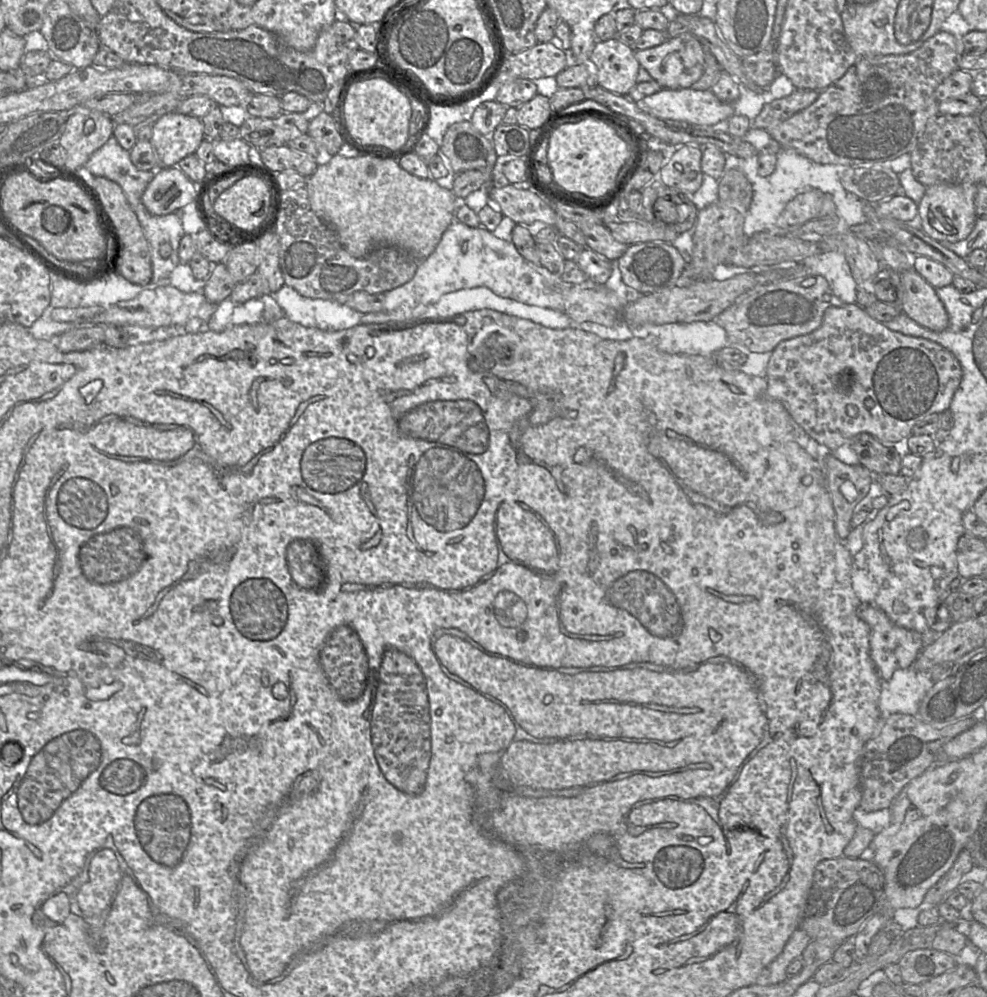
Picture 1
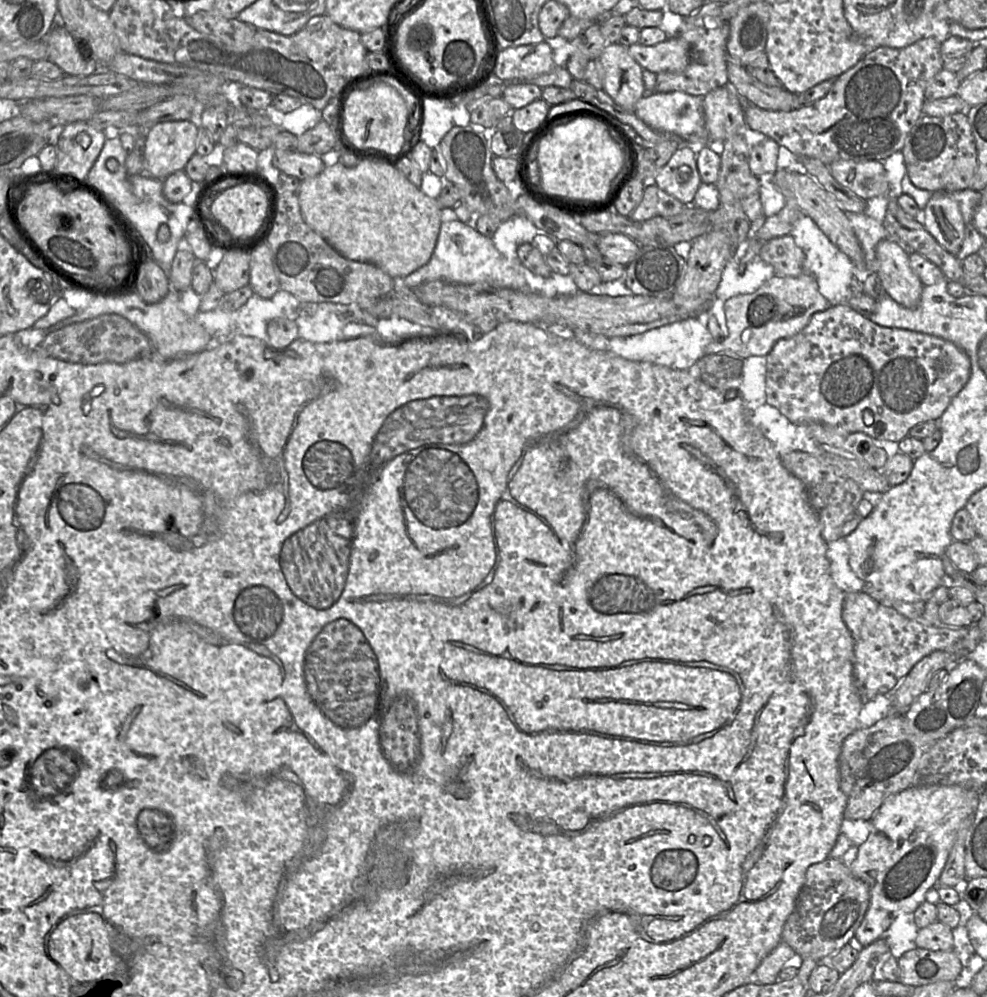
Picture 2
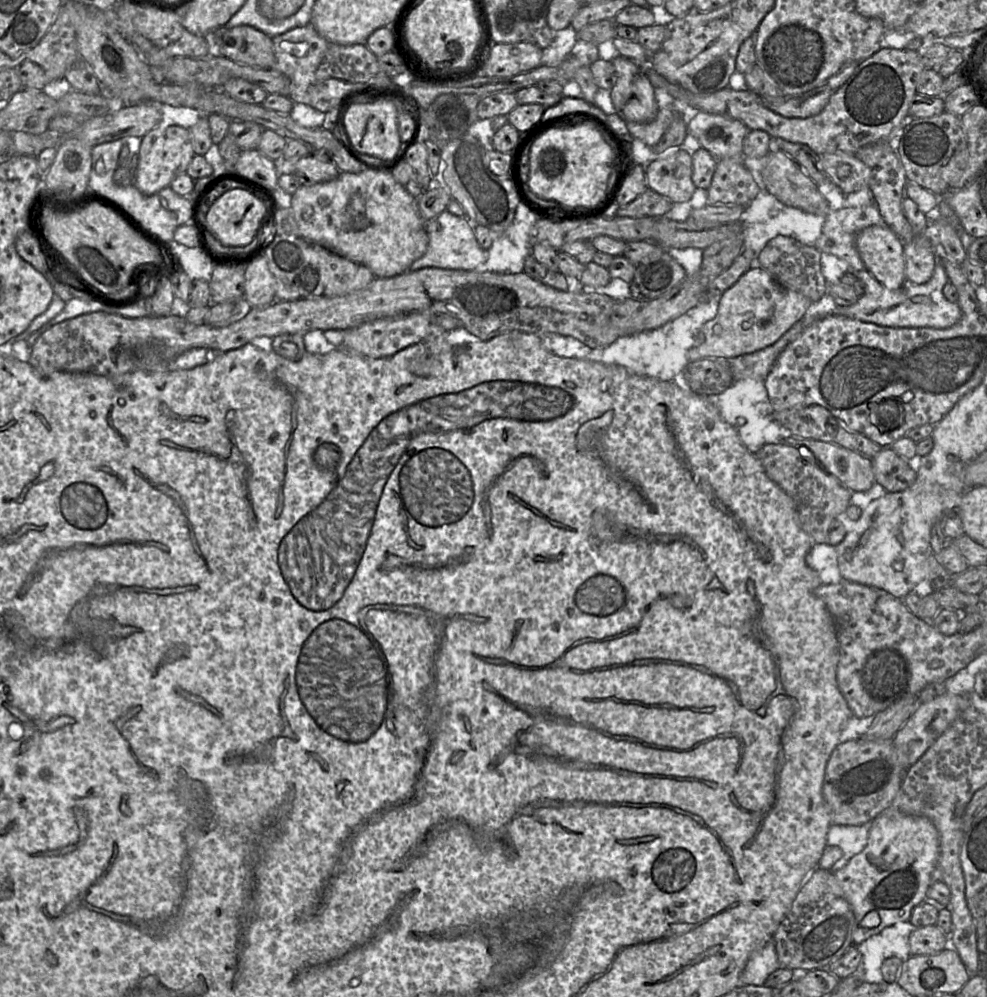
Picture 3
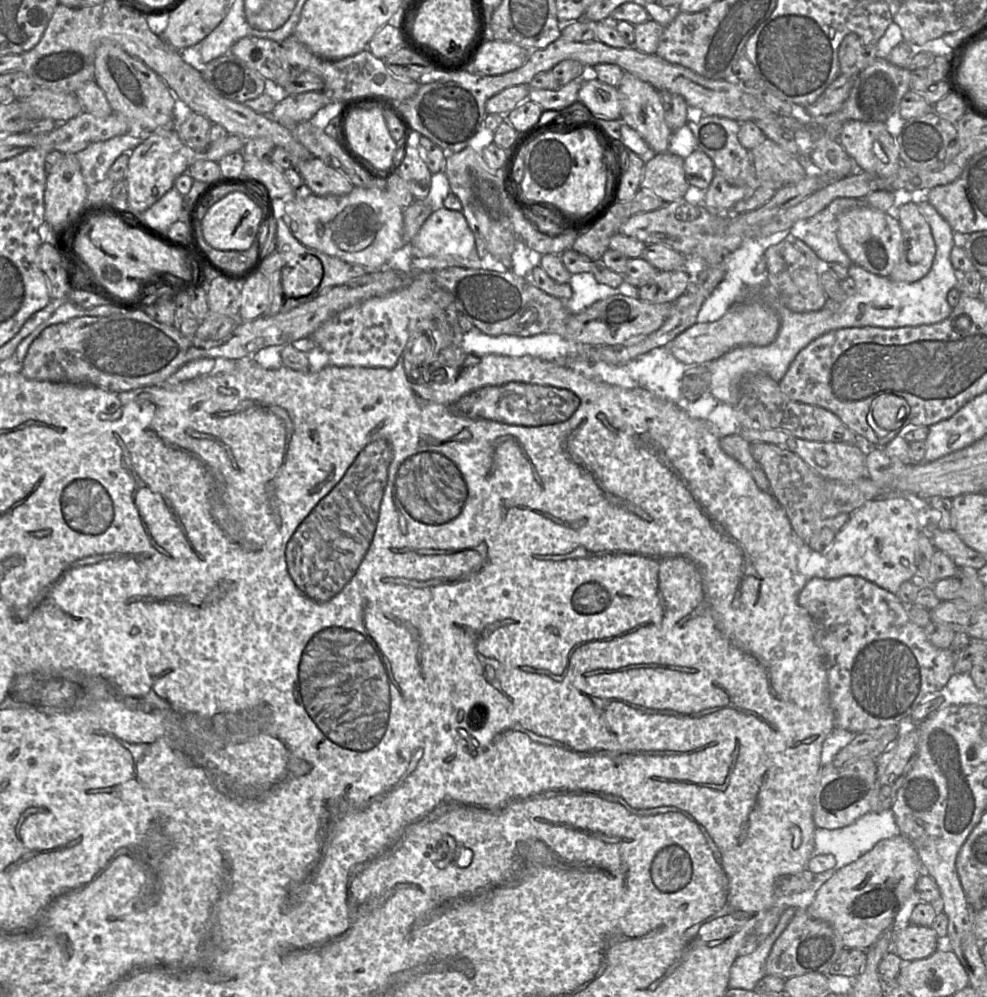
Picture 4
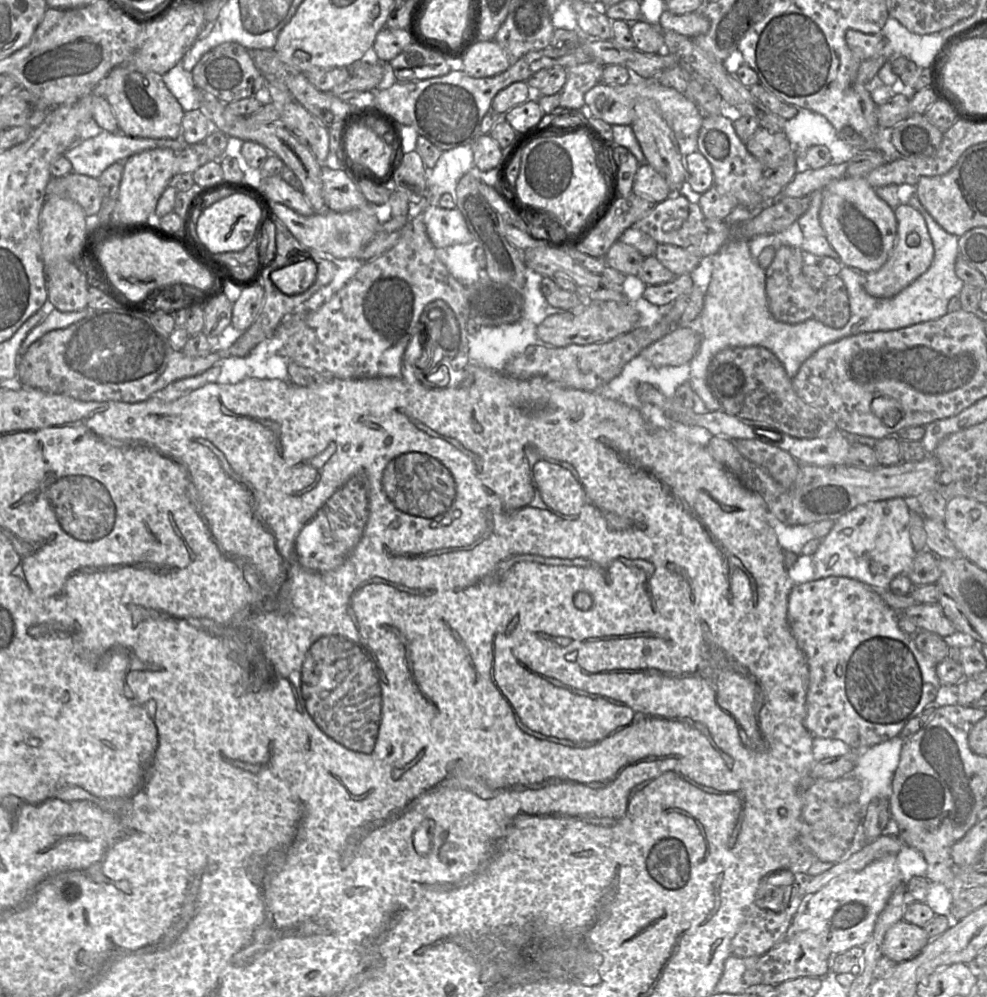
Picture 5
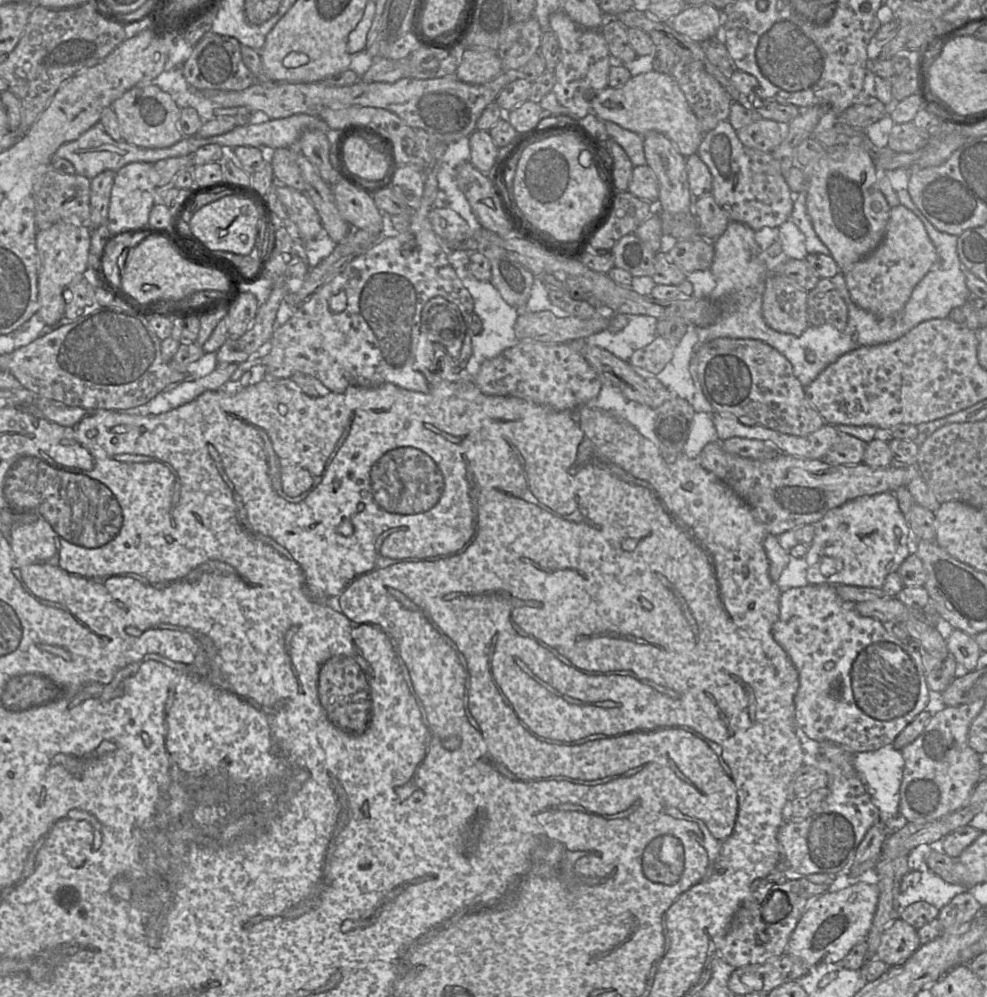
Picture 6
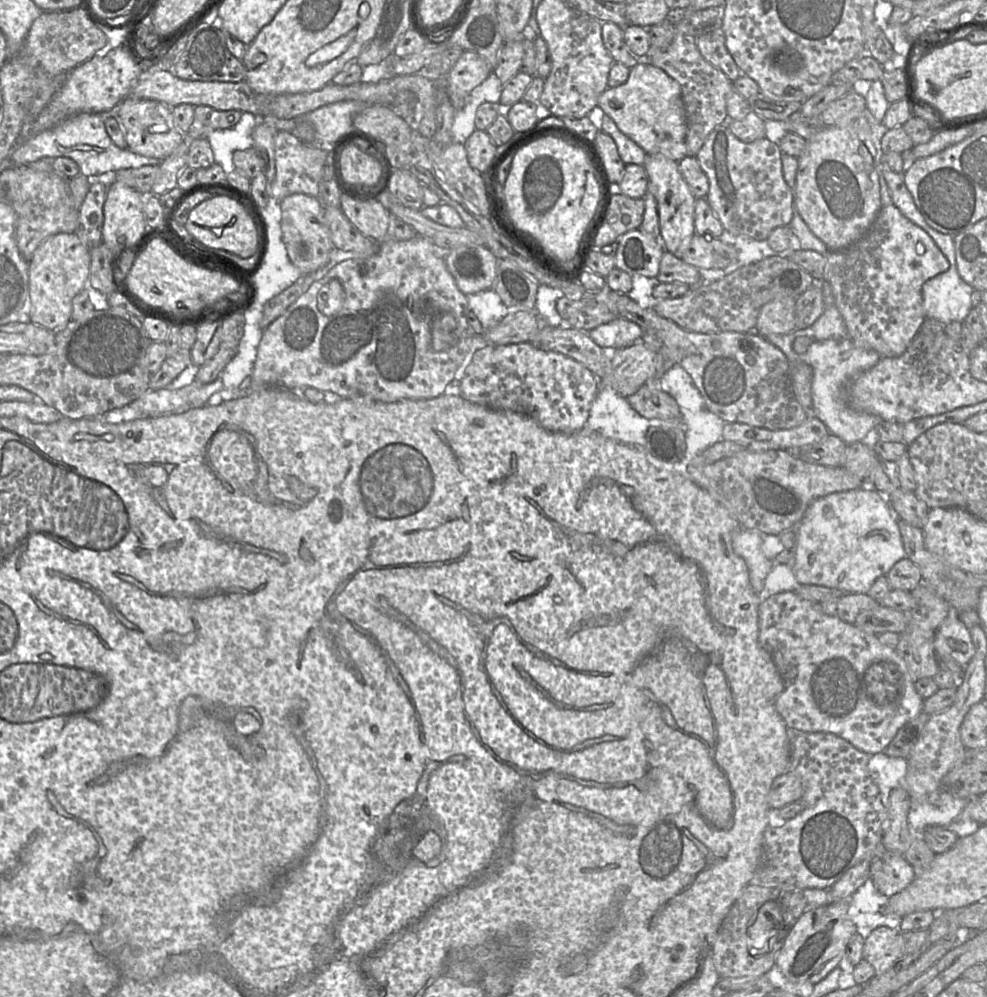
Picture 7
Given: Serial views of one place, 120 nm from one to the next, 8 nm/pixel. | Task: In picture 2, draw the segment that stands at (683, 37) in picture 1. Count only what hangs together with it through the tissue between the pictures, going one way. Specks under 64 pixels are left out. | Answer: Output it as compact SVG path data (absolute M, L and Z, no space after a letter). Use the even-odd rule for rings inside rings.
M681 37L667 38L654 46L636 43L627 49L643 69L655 74L681 72L690 62L690 46Z

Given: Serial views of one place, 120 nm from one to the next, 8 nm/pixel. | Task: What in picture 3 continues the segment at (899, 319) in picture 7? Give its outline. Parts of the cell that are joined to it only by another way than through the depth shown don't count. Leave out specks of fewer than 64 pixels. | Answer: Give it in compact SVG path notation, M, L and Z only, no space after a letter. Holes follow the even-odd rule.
M909 197L902 201L903 212L910 223L914 238L904 244L905 276L908 284L928 282L937 264L929 232L929 220Z

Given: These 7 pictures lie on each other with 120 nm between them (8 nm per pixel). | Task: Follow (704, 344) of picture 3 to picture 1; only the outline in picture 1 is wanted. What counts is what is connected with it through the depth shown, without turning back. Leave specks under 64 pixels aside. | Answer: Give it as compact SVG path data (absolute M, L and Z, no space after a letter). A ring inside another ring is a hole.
M823 276L799 277L759 286L745 293L715 321L726 331L728 345L751 353L772 352L780 342L816 330L822 323L825 310L842 304Z

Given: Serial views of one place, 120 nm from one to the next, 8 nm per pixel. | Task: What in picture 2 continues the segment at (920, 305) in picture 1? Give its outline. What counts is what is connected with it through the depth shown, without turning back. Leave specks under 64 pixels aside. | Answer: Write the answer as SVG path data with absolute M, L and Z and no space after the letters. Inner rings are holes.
M882 240L876 247L876 259L876 273L886 293L904 307L916 307L924 285L910 266L909 250L896 240Z

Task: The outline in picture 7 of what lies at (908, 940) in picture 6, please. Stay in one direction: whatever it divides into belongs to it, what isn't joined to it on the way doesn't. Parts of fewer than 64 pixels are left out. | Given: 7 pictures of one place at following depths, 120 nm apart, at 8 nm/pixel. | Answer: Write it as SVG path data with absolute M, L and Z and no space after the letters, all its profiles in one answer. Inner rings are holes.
M880 926L864 941L863 960L874 967L877 975L887 971L905 955L903 931L899 928Z

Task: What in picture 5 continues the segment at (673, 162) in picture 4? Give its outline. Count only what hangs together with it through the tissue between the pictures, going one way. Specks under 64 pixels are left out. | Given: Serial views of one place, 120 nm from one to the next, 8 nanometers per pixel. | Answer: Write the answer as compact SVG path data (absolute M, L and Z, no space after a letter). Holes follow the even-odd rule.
M648 163L640 164L634 178L633 192L655 203L662 202L672 195L664 177Z

